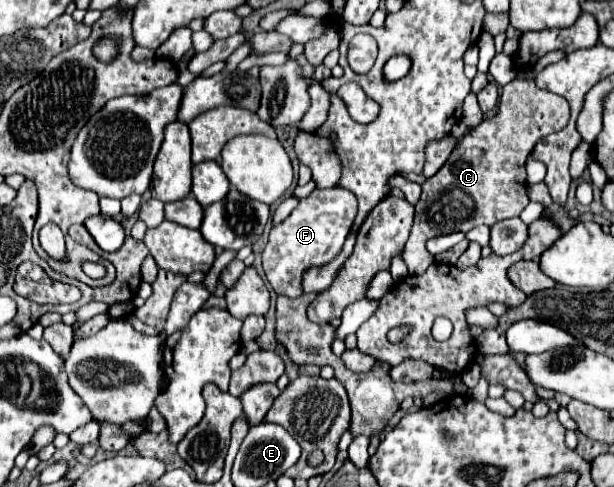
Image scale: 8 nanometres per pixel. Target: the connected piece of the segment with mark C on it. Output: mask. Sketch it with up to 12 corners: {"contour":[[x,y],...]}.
{"contour":[[514,78],[422,184],[408,246],[518,216],[562,96]]}

